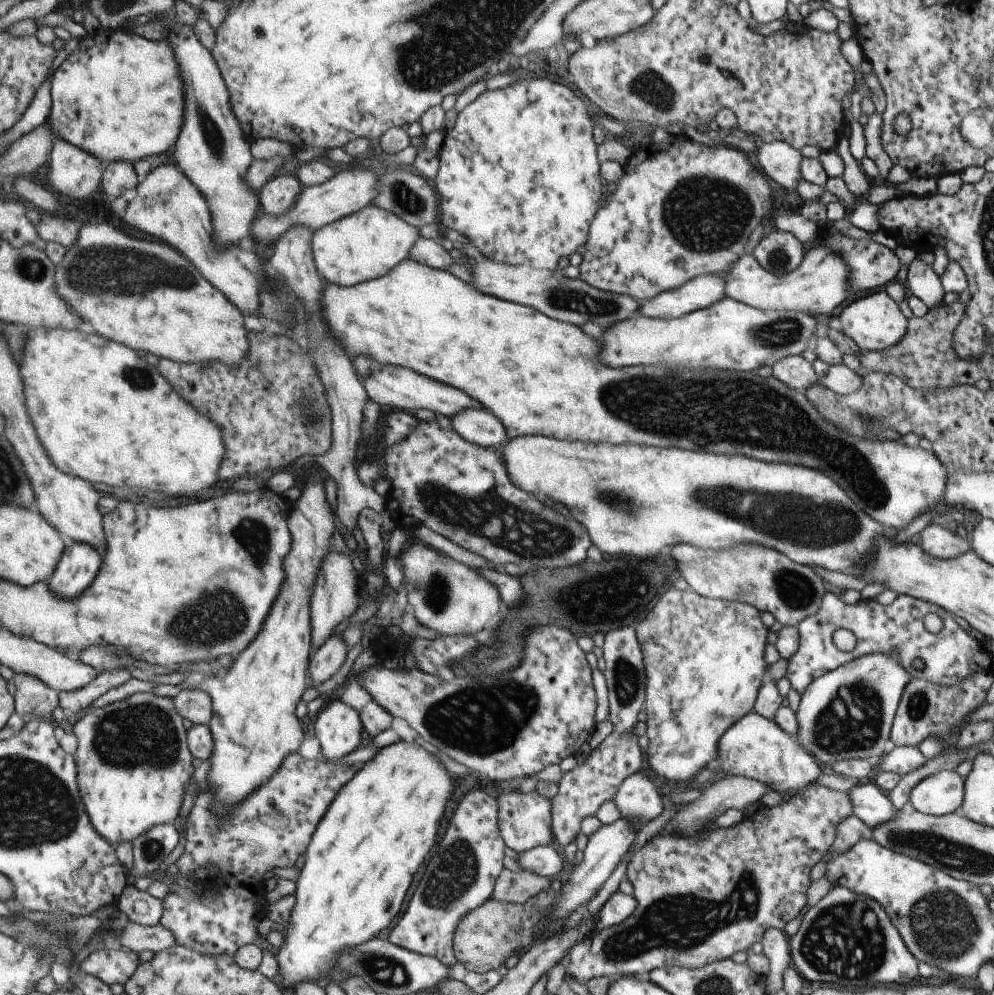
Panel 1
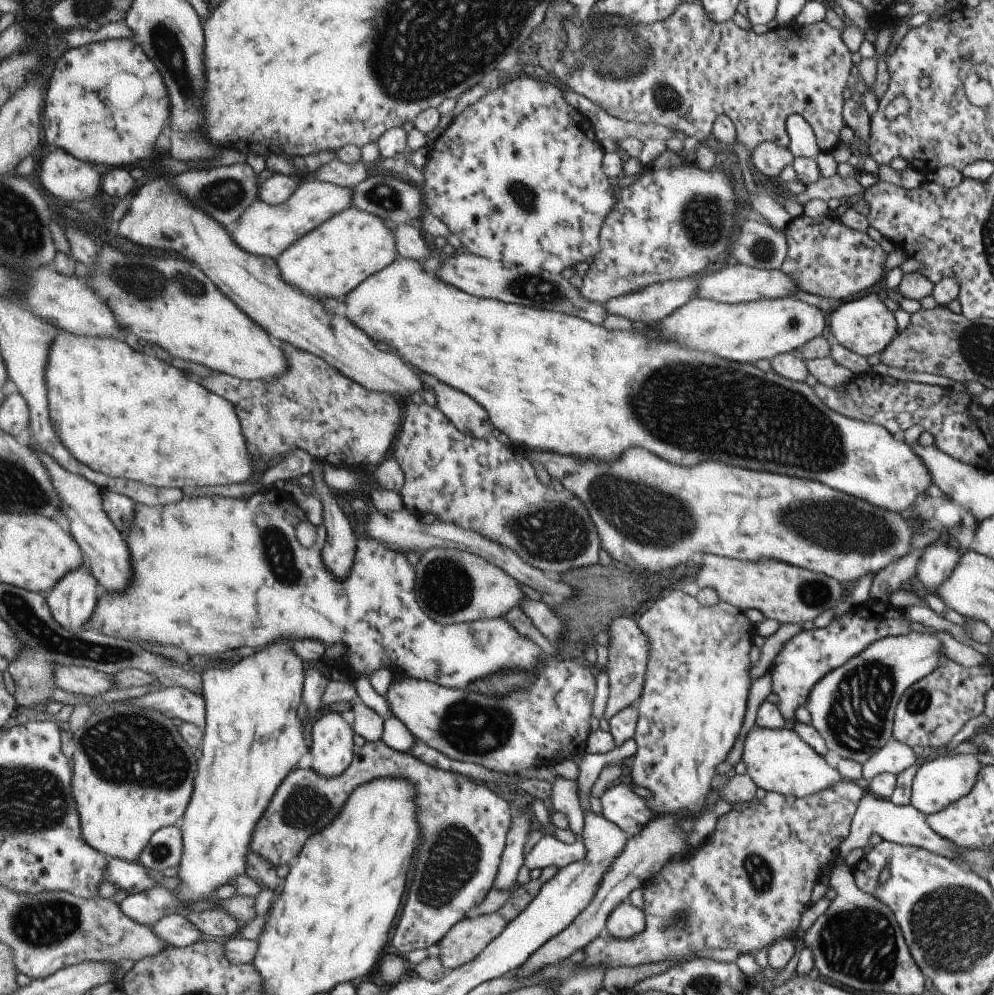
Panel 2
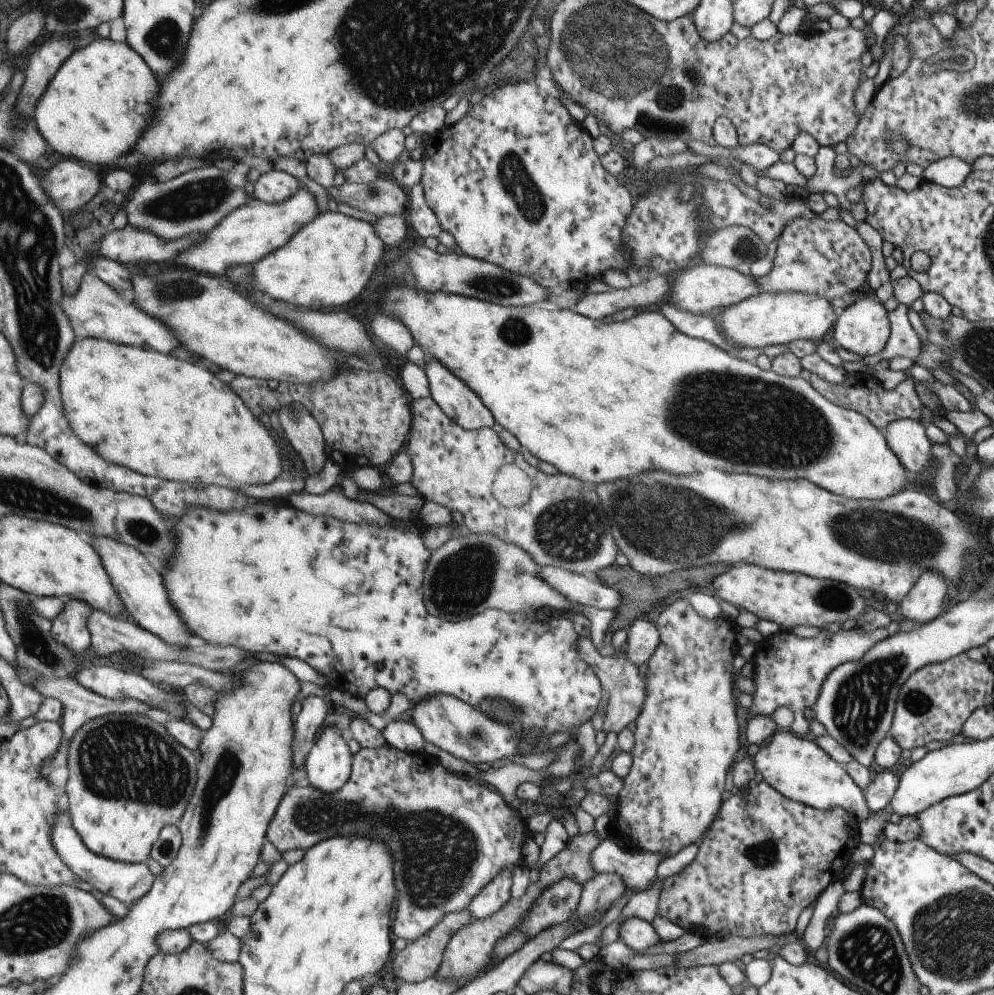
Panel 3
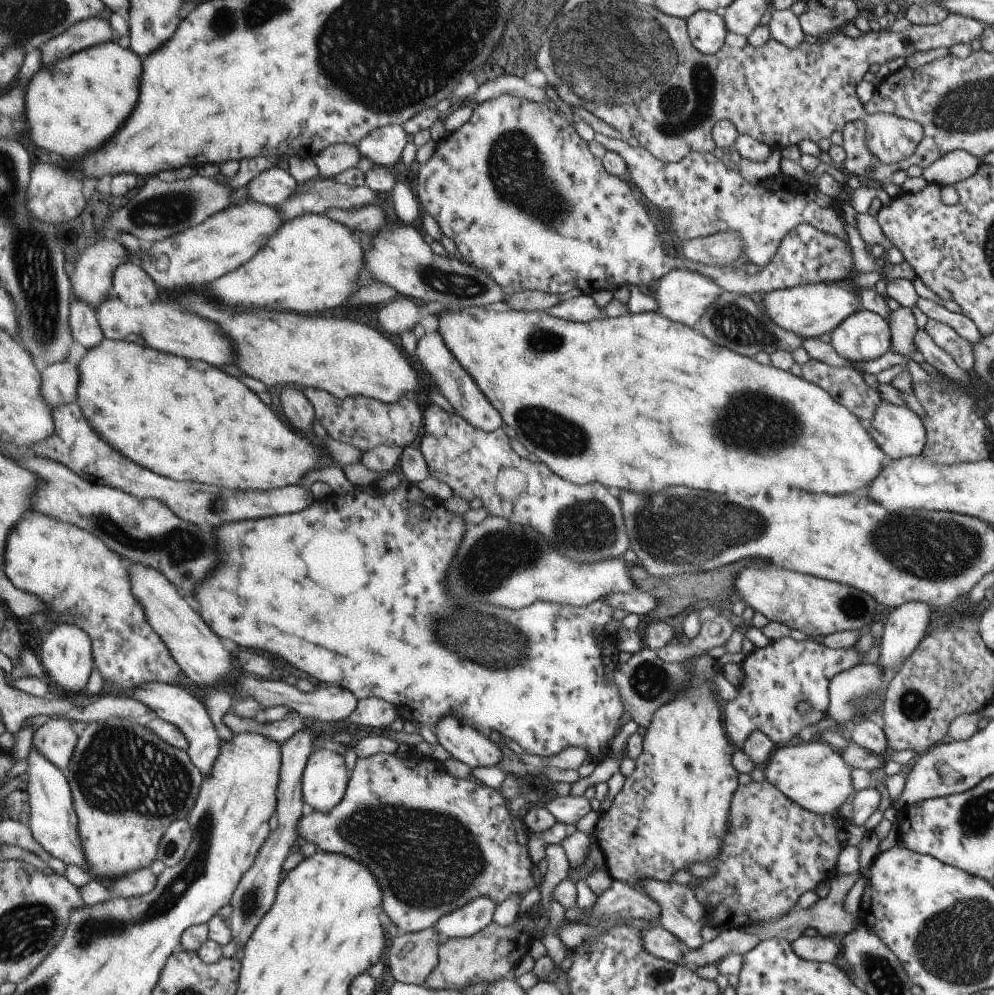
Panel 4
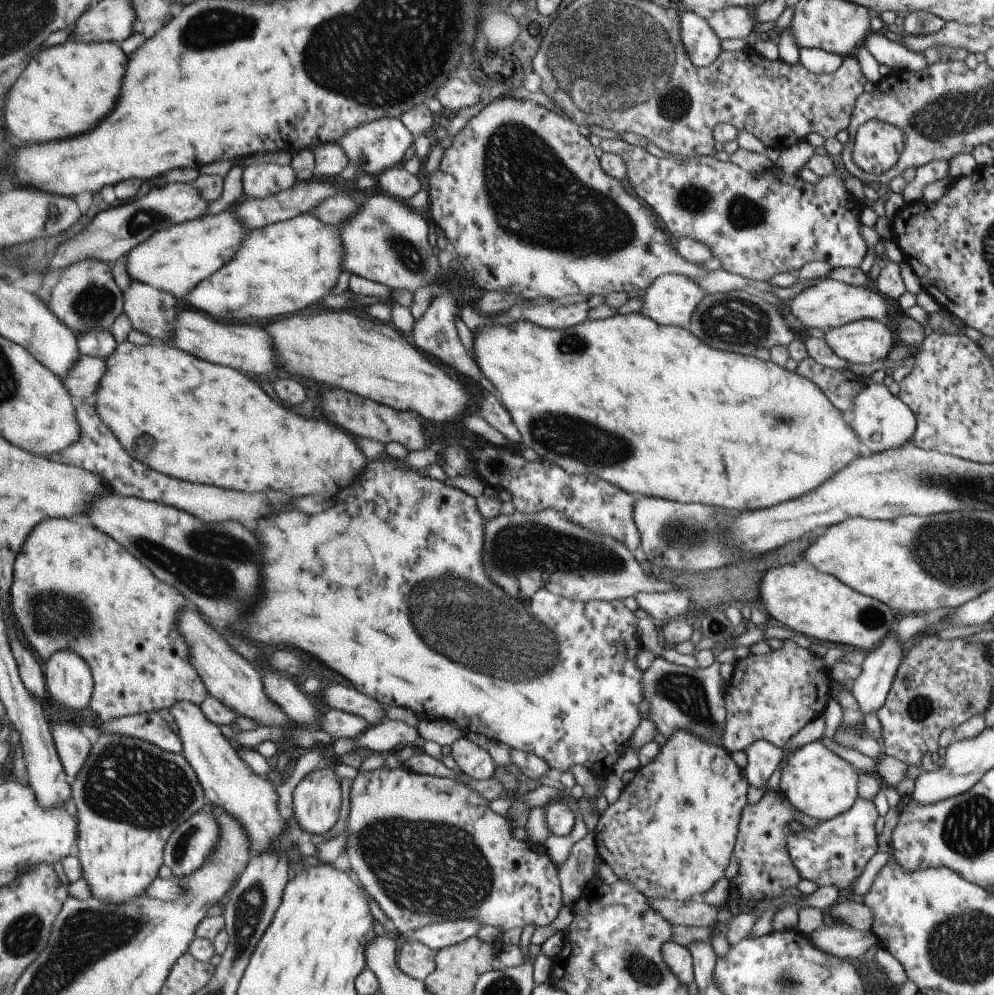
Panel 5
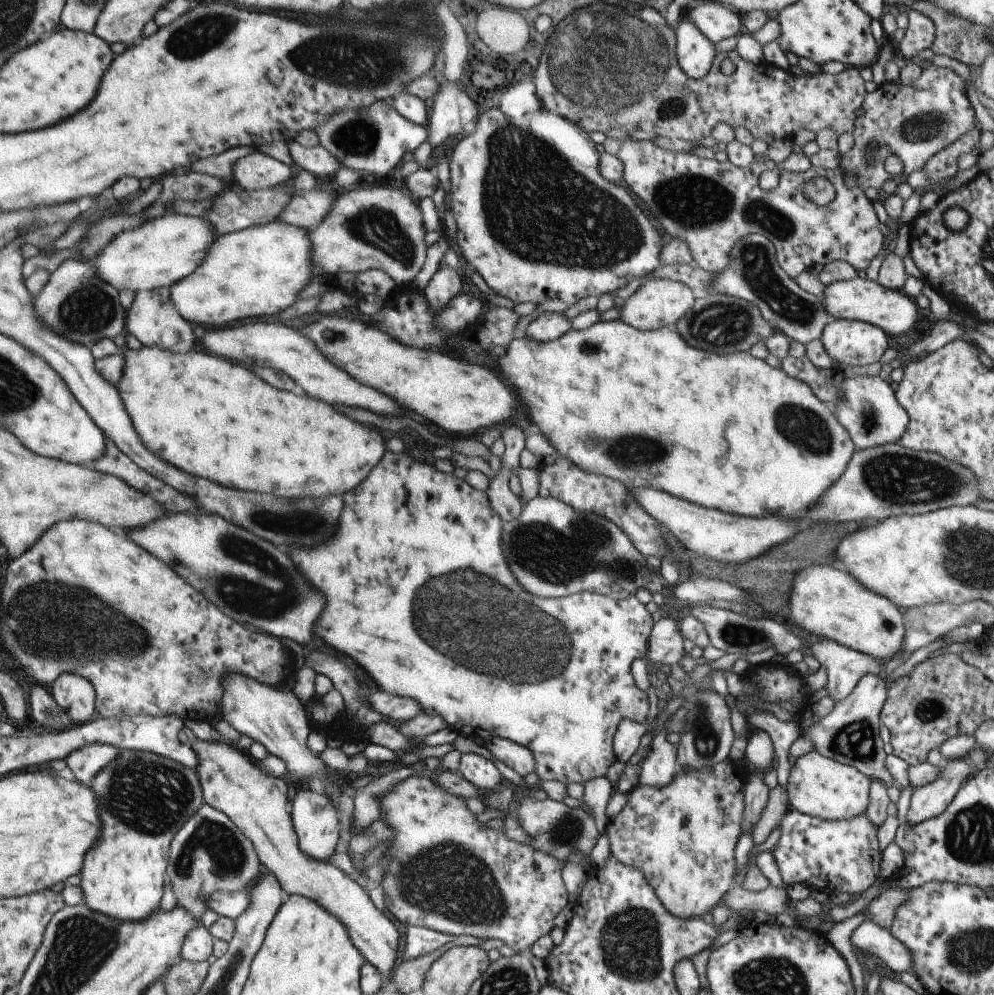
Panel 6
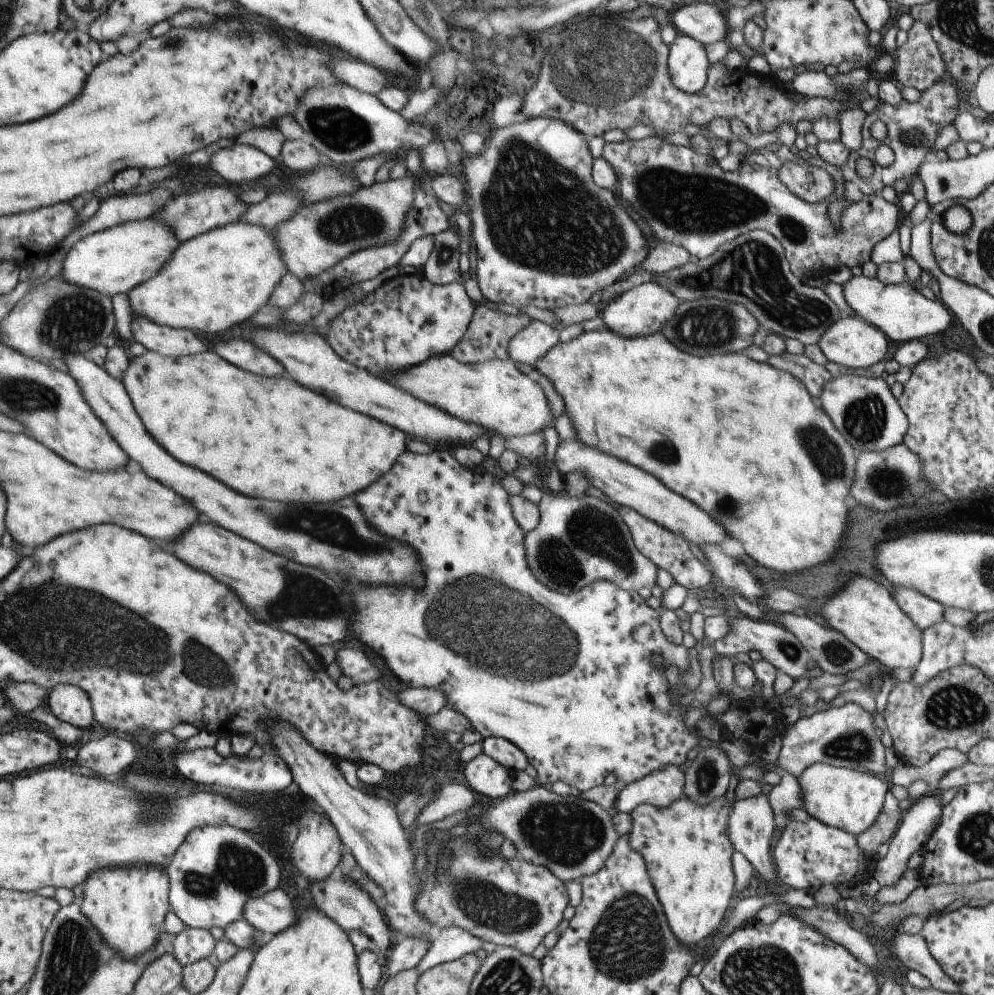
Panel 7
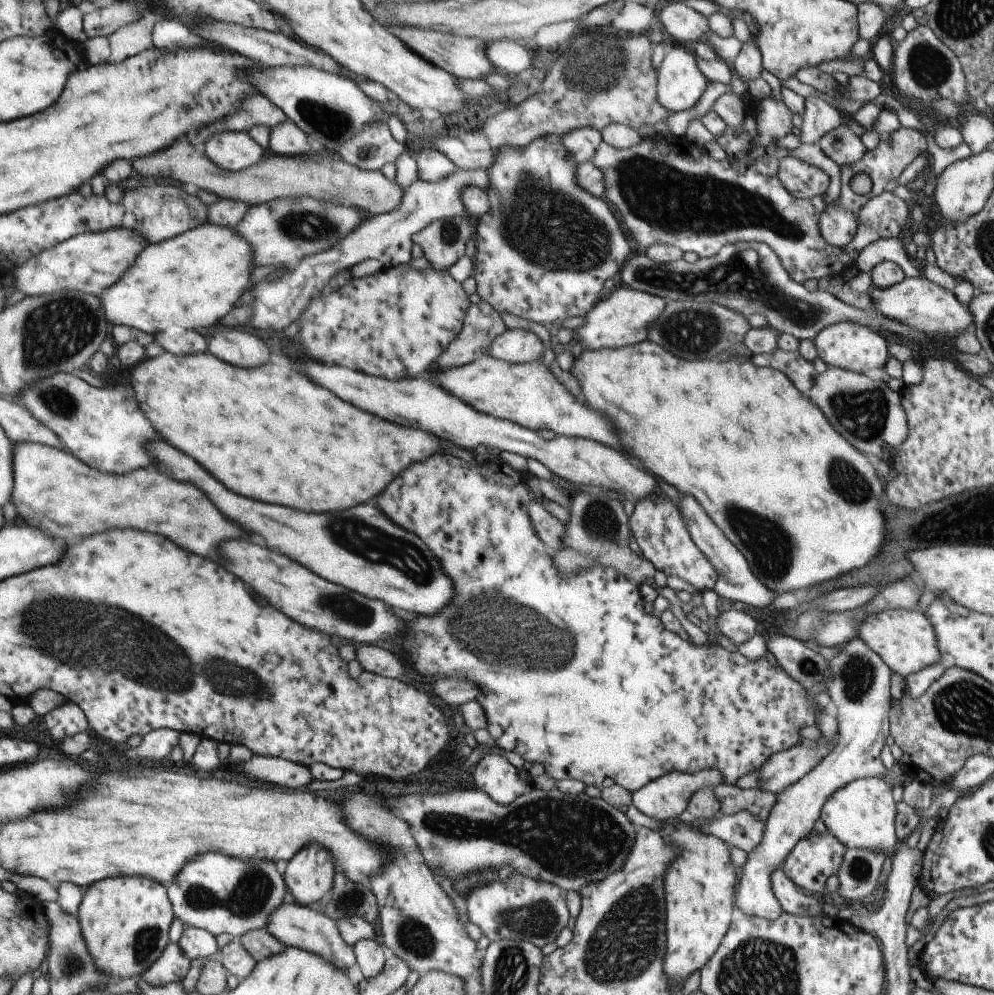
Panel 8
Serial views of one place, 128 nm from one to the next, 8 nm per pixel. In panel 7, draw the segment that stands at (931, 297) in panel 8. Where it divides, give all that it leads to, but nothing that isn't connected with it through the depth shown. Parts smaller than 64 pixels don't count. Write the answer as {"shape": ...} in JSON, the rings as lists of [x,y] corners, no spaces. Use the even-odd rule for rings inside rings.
{"shape":[[[859,274],[859,276],[853,275],[845,284],[842,284],[841,290],[843,292],[843,300],[855,312],[857,318],[878,328],[890,340],[892,345],[909,340],[922,339],[925,336],[931,336],[933,333],[944,331],[949,324],[949,320],[951,320],[951,312],[947,310],[946,306],[940,300],[927,300],[923,298],[917,292],[917,284],[912,284],[908,281],[896,285],[884,285],[875,277],[867,278]]]}

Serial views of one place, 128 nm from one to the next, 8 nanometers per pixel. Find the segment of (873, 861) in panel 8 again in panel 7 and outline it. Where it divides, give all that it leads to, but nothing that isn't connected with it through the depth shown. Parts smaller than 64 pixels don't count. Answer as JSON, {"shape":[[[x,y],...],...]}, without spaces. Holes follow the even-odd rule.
{"shape":[[[887,791],[877,818],[871,823],[871,826],[855,837],[862,855],[867,856],[867,859],[868,856],[876,858],[877,847],[893,836],[902,816],[897,802],[898,800],[891,795],[891,792]]]}

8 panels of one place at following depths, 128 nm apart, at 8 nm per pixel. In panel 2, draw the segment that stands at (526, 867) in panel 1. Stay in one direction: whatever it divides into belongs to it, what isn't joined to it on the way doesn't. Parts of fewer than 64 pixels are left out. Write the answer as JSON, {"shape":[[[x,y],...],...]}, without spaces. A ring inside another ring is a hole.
{"shape":[[[547,833],[542,835],[530,852],[525,856],[523,864],[529,870],[555,867],[557,870],[584,857],[586,848],[582,843],[565,844]]]}

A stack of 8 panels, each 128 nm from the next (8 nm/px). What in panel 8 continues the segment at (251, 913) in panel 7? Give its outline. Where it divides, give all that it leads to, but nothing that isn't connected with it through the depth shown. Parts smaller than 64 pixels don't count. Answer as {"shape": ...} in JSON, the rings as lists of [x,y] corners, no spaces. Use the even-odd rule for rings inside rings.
{"shape":[[[279,904],[275,910],[271,910],[271,914],[265,920],[266,932],[271,934],[280,944],[284,946],[293,946],[300,948],[319,956],[321,960],[337,966],[341,970],[348,972],[354,964],[354,955],[351,946],[345,944],[345,940],[341,938],[341,932],[337,930],[337,926],[327,916],[311,910],[309,906],[299,906],[299,904]]]}

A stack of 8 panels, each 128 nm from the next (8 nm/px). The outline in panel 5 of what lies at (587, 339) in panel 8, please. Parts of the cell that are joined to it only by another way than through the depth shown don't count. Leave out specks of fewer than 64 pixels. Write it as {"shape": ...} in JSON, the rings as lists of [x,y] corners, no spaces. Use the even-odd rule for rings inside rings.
{"shape":[[[661,275],[646,288],[639,313],[660,325],[687,328],[695,307],[706,294],[686,276]]]}

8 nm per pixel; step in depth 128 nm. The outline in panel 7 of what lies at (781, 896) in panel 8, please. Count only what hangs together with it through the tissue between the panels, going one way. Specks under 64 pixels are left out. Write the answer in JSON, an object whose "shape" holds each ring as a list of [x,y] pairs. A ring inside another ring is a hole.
{"shape":[[[760,793],[757,796],[737,800],[732,804],[732,811],[727,819],[726,833],[732,850],[743,854],[751,863],[752,869],[764,880],[764,887],[778,882],[771,858],[770,836],[774,829],[774,816],[767,797]]]}

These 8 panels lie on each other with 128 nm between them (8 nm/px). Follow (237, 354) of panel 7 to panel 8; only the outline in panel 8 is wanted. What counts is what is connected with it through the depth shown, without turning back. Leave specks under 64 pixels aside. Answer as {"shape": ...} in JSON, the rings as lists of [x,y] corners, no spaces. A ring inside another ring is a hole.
{"shape":[[[237,328],[211,334],[207,340],[207,350],[215,358],[241,368],[257,368],[269,362],[269,350],[265,344],[253,334]]]}

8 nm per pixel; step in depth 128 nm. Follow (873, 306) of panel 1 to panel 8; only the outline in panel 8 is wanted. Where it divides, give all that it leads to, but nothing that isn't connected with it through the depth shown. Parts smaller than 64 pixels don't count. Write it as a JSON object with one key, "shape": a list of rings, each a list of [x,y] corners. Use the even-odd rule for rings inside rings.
{"shape":[[[853,322],[828,325],[815,336],[813,344],[816,356],[825,363],[826,367],[839,368],[861,375],[875,368],[883,368],[889,358],[884,336]]]}

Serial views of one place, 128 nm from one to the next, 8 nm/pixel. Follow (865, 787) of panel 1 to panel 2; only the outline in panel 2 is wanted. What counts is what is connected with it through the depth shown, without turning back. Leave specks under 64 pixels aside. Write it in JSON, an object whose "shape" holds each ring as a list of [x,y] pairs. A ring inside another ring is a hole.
{"shape":[[[866,791],[858,800],[857,808],[850,822],[849,834],[847,838],[844,838],[839,843],[838,854],[844,858],[853,848],[865,846],[864,840],[868,839],[869,836],[873,836],[873,834],[880,836],[883,841],[921,847],[927,850],[927,852],[932,852],[949,860],[960,857],[960,853],[956,852],[956,846],[953,847],[953,843],[947,842],[947,840],[935,834],[926,823],[925,816],[918,810],[915,810],[911,804],[895,806],[889,799],[874,797],[869,791]]]}

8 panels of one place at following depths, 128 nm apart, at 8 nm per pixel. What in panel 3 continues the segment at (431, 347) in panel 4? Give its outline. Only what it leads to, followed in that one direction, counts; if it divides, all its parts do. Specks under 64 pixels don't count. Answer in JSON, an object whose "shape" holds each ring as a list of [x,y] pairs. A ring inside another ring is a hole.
{"shape":[[[437,360],[425,364],[430,397],[449,420],[468,431],[496,427],[493,417],[479,398],[455,376],[451,376]]]}

